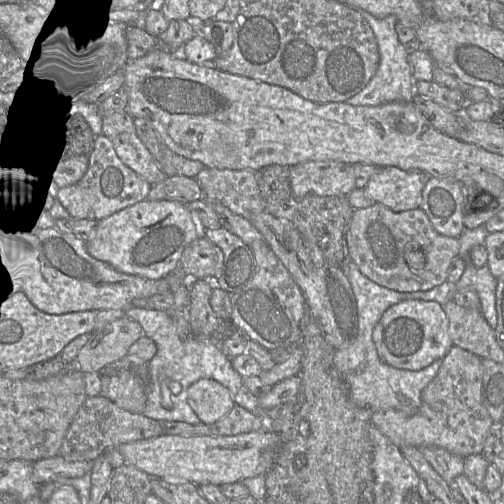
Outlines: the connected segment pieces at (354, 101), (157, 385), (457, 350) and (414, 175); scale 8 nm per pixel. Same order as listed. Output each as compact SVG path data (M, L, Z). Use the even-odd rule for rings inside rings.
M359 10L359 12L369 24L376 37L380 61L377 71L369 83L360 92L349 98L346 103L352 106L378 106L390 102L412 102L414 96L414 77L409 56L395 31L395 26L398 22L397 17L389 15L379 19L366 11Z
M131 306L124 309L125 316L136 320L144 335L151 338L157 347L156 354L148 362L150 378L145 385L146 407L142 412L154 420L181 421L189 424L201 423L198 416L187 403L188 387L200 379L214 379L227 387L235 405L242 406L256 415L269 420L267 410L263 409L259 397L254 396L244 385L244 378L234 369L232 359L225 355L220 342L212 338L198 338L193 335L180 338L169 313L164 310L145 309Z
M453 345L444 356L438 373L421 393L421 406L415 414L408 414L394 409L372 411L371 423L390 441L401 448L411 445L416 447L435 446L448 450L463 458L472 454L482 454L486 438L495 432L495 425L482 403L482 364L481 358L463 348Z
M379 167L365 187L366 196L394 212L420 208L422 191L430 179L425 172L405 171L398 167Z

